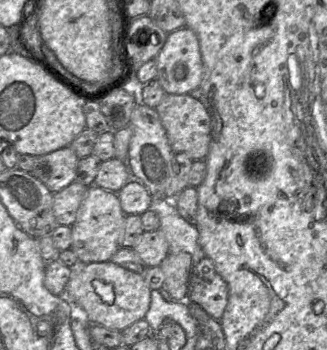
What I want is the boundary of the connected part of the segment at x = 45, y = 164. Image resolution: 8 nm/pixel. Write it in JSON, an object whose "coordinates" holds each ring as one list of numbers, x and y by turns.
{"coordinates":[[70,147,35,157,36,166,29,173,53,194,76,181,79,158]]}

